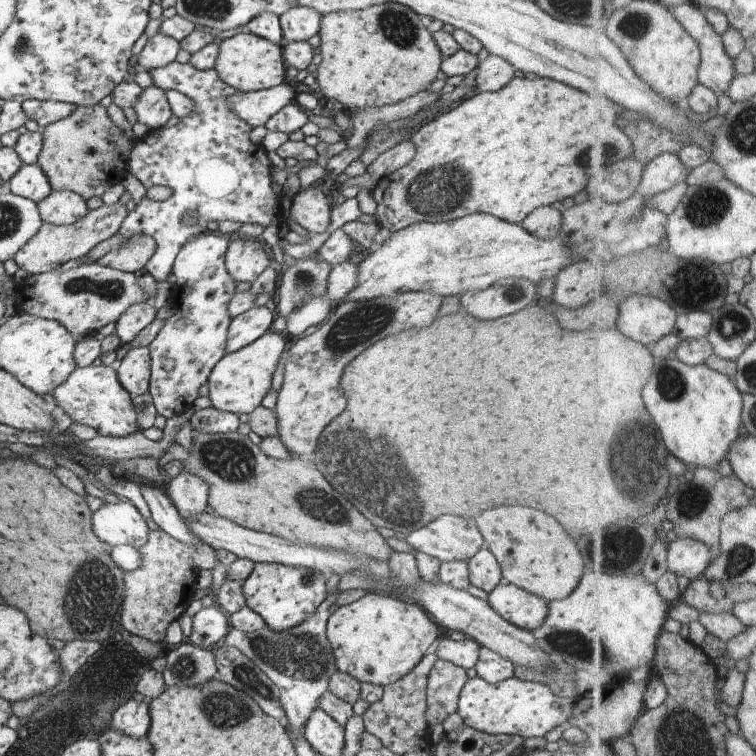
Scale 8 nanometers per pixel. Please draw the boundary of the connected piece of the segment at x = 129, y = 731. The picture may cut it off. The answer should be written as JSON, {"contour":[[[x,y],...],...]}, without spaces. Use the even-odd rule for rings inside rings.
{"contour":[[[128,698],[109,716],[111,727],[130,738],[144,738],[150,727],[149,703],[151,700]]]}

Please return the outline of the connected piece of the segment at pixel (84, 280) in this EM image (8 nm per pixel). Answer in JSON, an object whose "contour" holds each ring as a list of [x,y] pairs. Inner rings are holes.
{"contour":[[[96,262],[84,263],[78,268],[28,276],[16,286],[18,310],[44,319],[56,320],[75,340],[92,336],[118,318],[134,304],[149,302],[146,290],[139,285],[133,273],[102,267]]]}

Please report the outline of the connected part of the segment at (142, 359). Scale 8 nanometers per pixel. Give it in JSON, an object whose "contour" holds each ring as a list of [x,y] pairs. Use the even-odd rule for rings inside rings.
{"contour":[[[135,347],[124,356],[117,370],[120,385],[131,399],[149,392],[151,357],[148,348]]]}

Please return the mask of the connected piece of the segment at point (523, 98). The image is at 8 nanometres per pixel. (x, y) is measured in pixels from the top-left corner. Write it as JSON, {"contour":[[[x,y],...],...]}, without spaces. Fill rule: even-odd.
{"contour":[[[514,76],[504,88],[497,92],[480,92],[480,94],[476,94],[471,98],[467,96],[448,108],[447,111],[443,111],[432,120],[424,122],[408,136],[410,142],[416,148],[416,154],[414,154],[414,158],[406,166],[402,166],[402,168],[386,177],[378,192],[375,193],[378,203],[378,210],[376,210],[375,214],[377,223],[379,227],[386,228],[386,230],[390,230],[391,234],[394,234],[394,232],[404,229],[407,223],[422,223],[426,222],[426,220],[428,222],[456,220],[456,218],[466,216],[466,214],[490,212],[490,214],[494,214],[499,220],[521,225],[524,218],[536,210],[536,208],[550,207],[559,201],[565,203],[572,202],[582,197],[591,174],[597,172],[604,174],[611,165],[634,157],[636,144],[634,144],[634,140],[632,140],[629,134],[626,133],[622,119],[623,111],[626,110],[626,107],[618,104],[612,98],[608,98],[608,96],[586,94],[566,84],[548,80],[548,78],[542,78],[540,76],[534,76],[534,78],[526,78],[526,76],[518,78],[518,76]]]}

